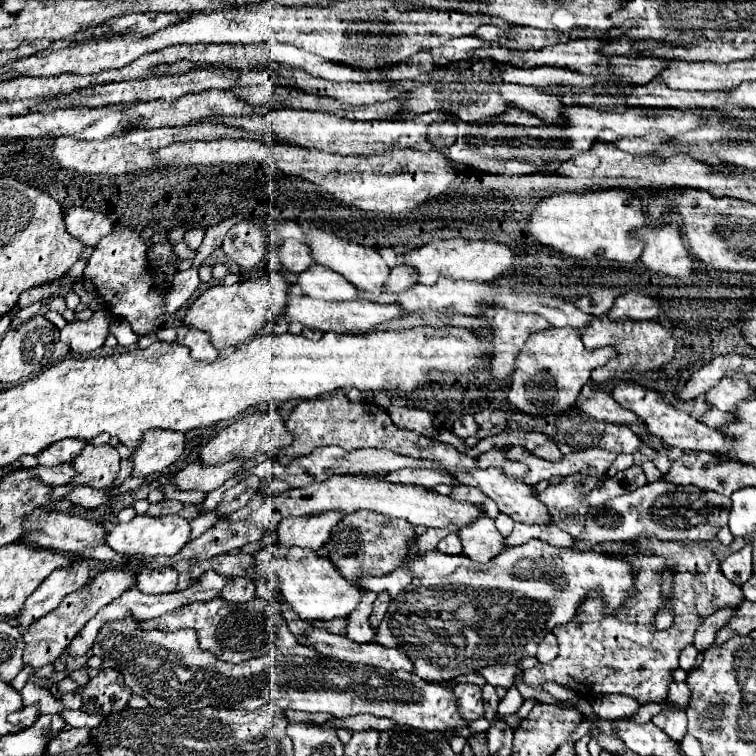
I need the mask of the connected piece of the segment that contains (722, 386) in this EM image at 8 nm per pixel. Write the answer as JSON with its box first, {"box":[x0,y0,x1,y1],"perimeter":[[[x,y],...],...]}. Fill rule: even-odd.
{"box":[704,374,754,412],"perimeter":[[[734,374],[734,376],[724,376],[718,386],[714,386],[704,398],[708,404],[712,404],[718,410],[724,412],[736,412],[738,402],[748,400],[754,396],[754,388],[750,384],[750,376],[746,374]]]}

